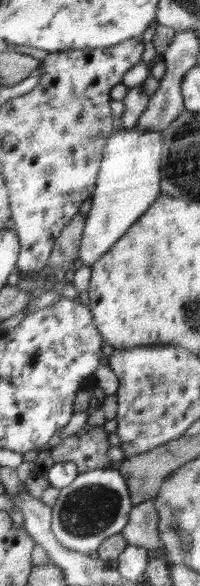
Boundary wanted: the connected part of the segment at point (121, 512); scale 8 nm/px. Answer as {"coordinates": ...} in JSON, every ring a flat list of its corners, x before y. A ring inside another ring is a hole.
{"coordinates":[[115,468,91,469,78,475,63,487,54,506,51,507,51,529,60,546,86,555,95,555,100,544,112,535,121,533,133,508,130,493,122,474]]}

